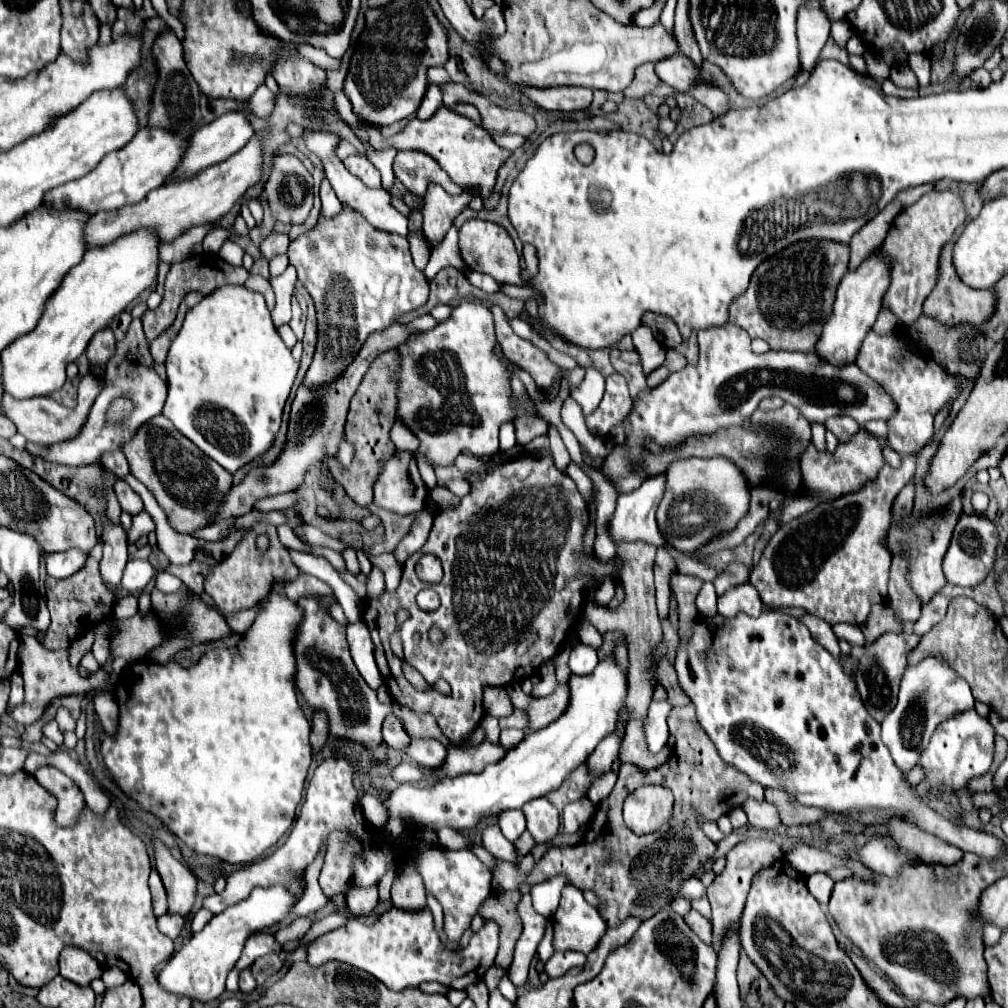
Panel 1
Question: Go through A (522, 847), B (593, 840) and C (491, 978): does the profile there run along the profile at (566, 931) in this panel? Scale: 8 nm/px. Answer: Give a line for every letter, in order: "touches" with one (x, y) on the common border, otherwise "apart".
A: apart
B: touches (602, 917)
C: apart

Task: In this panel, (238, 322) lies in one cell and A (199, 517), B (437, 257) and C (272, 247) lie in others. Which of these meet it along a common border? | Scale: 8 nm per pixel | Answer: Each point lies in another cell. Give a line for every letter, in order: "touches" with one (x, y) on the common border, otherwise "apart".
A: touches (196, 445)
B: apart
C: apart

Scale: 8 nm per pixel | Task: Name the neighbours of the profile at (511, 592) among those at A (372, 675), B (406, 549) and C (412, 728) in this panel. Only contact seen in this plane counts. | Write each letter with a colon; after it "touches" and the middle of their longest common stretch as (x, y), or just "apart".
A: touches (374, 649)
B: touches (424, 542)
C: touches (426, 712)

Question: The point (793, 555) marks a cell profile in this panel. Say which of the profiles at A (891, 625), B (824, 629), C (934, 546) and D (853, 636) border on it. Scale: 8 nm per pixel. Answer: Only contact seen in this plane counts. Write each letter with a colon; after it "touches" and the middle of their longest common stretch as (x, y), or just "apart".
A: touches (870, 610)
B: touches (820, 617)
C: touches (886, 539)
D: touches (847, 623)

